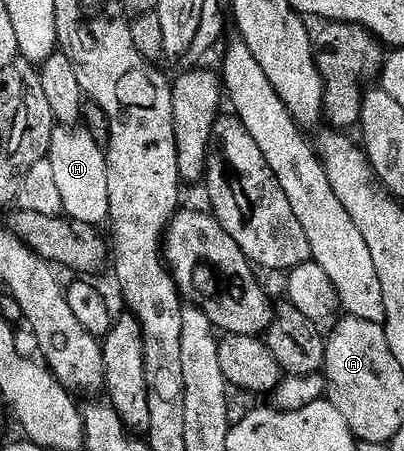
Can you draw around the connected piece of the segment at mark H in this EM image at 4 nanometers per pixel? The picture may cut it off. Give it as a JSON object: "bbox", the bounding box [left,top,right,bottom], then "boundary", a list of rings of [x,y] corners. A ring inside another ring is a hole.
{"bbox":[49,127,109,226],"boundary":[[[59,127],[51,140],[49,160],[53,163],[64,214],[73,221],[102,226],[102,221],[104,224],[109,218],[109,175],[104,146],[98,145],[85,127]]]}

